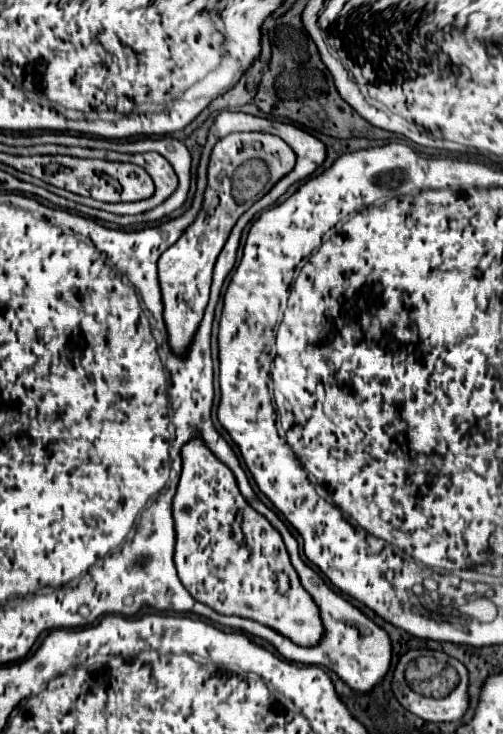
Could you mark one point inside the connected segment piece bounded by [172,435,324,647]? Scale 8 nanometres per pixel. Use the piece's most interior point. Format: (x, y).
(227, 556)

